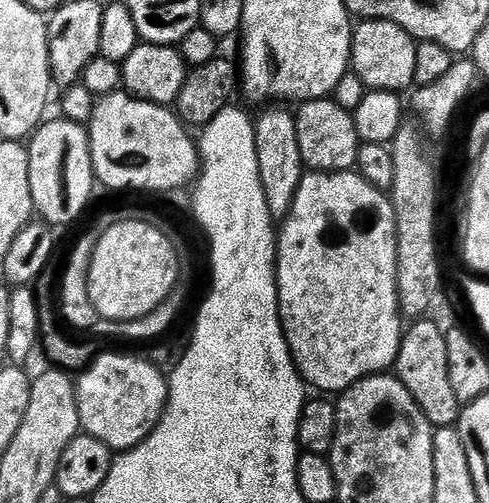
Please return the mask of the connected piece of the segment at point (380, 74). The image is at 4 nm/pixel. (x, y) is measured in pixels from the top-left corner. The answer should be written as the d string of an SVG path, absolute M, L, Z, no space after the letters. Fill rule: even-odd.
M363 20L354 25L351 37L353 72L368 89L403 94L407 87L415 84L418 49L415 37L401 26L388 20Z

